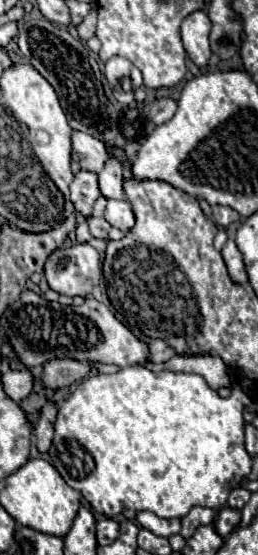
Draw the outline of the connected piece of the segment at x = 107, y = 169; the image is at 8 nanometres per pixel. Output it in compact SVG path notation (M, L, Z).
M111 159L99 173L99 189L105 199L125 199L123 191L123 175L121 175L121 165L119 161Z

